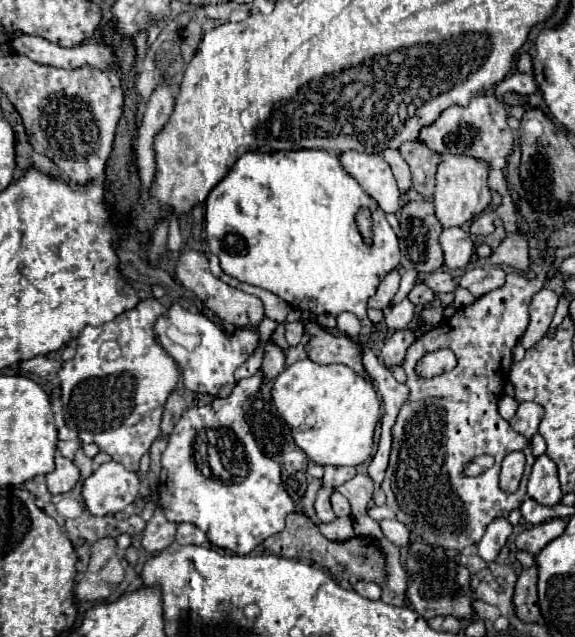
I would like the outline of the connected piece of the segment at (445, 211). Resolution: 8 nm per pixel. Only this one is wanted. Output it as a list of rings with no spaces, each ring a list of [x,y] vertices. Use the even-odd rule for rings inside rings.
[[[442,154],[442,164],[436,172],[436,192],[434,192],[434,210],[442,224],[442,228],[454,228],[470,222],[474,216],[486,212],[492,202],[492,194],[486,184],[488,170],[486,164],[468,158],[468,156],[452,156]]]

